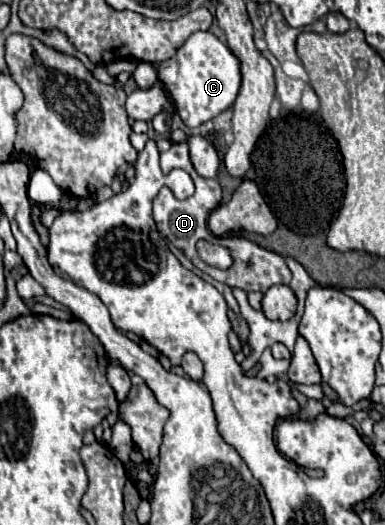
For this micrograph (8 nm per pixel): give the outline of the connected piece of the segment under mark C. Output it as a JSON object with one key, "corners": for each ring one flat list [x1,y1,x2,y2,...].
{"corners":[[195,31,175,57,153,63,159,81,165,85,177,115,187,127,199,127,201,123,217,117,229,109,239,95,241,87,241,67,233,51,221,43,211,31]]}

